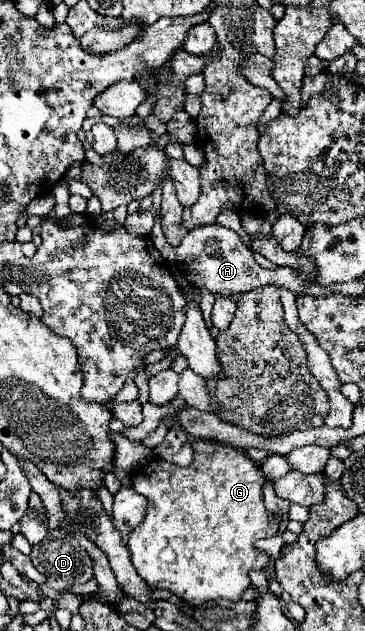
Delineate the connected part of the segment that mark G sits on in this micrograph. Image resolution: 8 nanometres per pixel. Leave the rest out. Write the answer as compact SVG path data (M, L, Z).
M194 440L192 448L194 462L186 468L166 460L152 460L132 476L136 492L148 498L148 516L128 538L130 558L150 588L166 588L188 602L240 600L242 592L248 588L248 572L252 568L264 570L270 562L270 556L264 550L256 550L254 542L268 538L278 530L276 514L268 512L264 506L262 488L268 482L268 476L234 446Z

